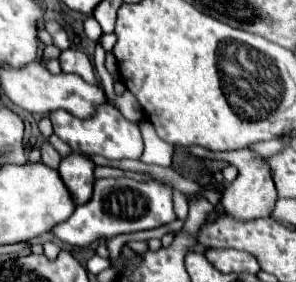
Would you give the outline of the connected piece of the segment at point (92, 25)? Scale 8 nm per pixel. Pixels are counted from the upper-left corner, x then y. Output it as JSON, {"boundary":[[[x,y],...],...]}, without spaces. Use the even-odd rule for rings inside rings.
{"boundary":[[[86,17],[84,21],[84,33],[88,39],[96,41],[100,35],[102,35],[102,29],[100,29],[100,23],[94,19],[94,17]]]}

